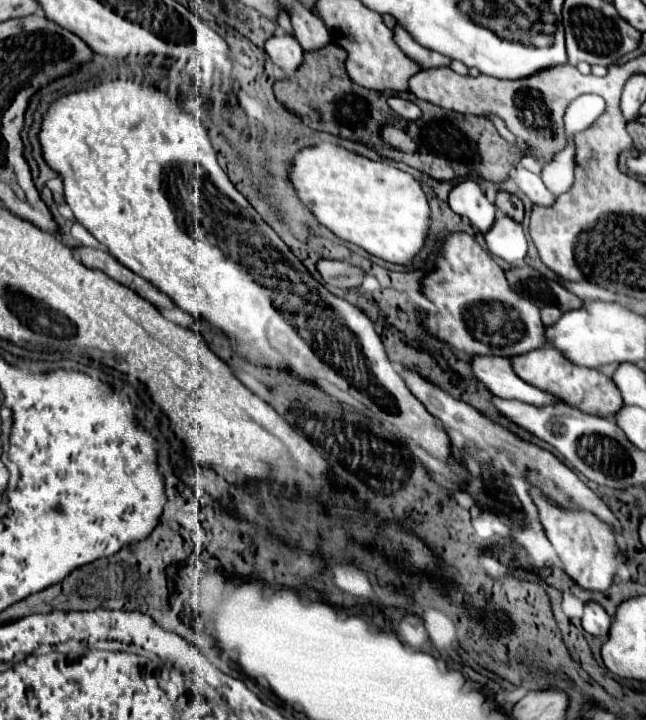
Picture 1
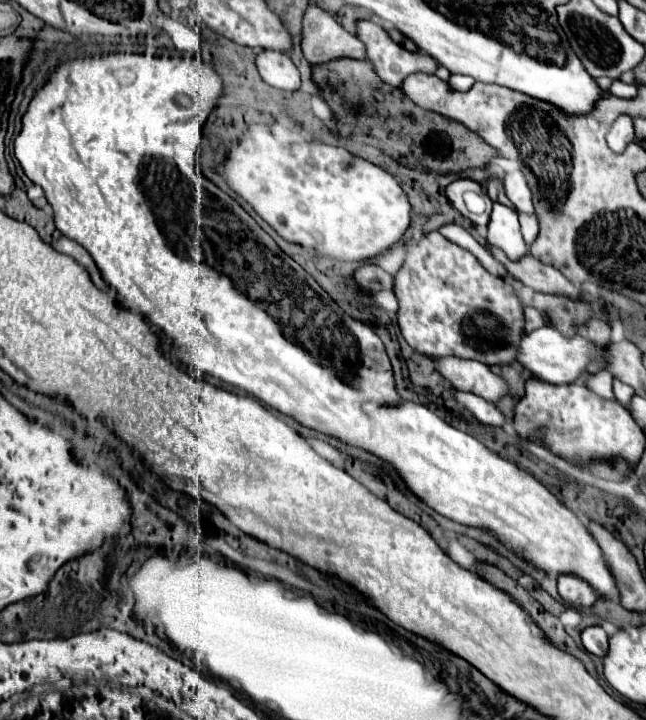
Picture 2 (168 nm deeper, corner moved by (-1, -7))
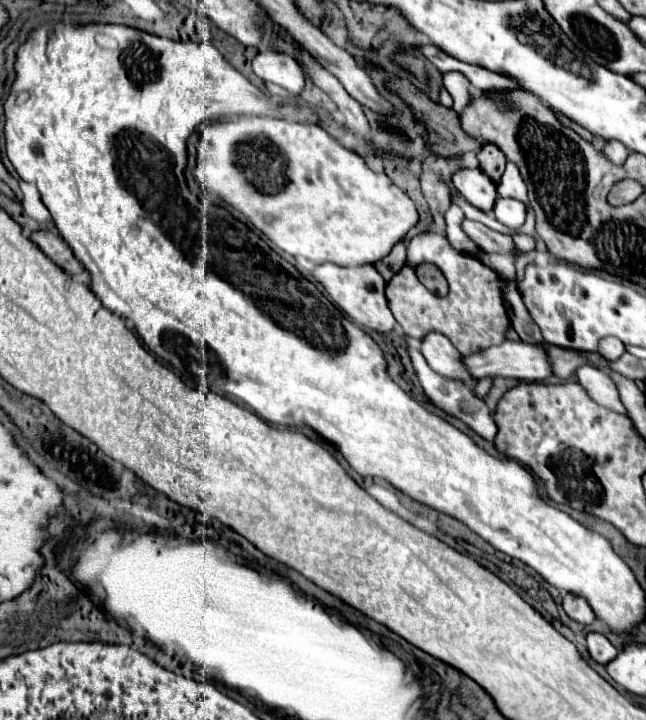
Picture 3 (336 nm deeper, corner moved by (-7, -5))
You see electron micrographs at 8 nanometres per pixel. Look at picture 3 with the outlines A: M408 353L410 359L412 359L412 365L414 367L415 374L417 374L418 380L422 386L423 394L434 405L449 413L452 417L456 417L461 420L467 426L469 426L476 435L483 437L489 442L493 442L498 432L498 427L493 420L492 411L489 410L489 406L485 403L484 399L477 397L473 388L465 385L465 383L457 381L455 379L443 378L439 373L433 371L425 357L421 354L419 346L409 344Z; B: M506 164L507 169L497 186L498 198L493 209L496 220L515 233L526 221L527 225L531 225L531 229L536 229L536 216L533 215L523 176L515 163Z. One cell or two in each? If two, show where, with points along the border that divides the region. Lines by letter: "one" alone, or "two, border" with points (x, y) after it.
A: one
B: two, border (498, 196), (516, 198), (521, 202), (525, 208), (526, 220)

